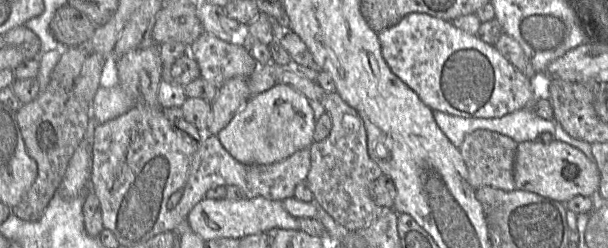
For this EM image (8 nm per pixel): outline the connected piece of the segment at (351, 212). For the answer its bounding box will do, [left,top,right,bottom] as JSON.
[306,92,383,231]

